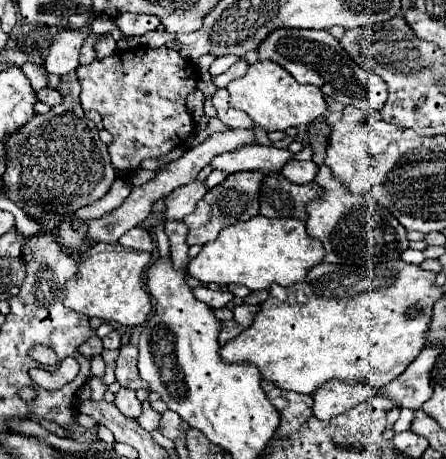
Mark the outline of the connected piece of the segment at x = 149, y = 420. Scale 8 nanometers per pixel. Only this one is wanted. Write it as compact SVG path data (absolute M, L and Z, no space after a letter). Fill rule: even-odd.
M143 401L143 411L141 411L141 417L137 419L137 423L145 429L145 431L153 431L159 427L159 419L161 419L161 413L153 411L149 401Z

